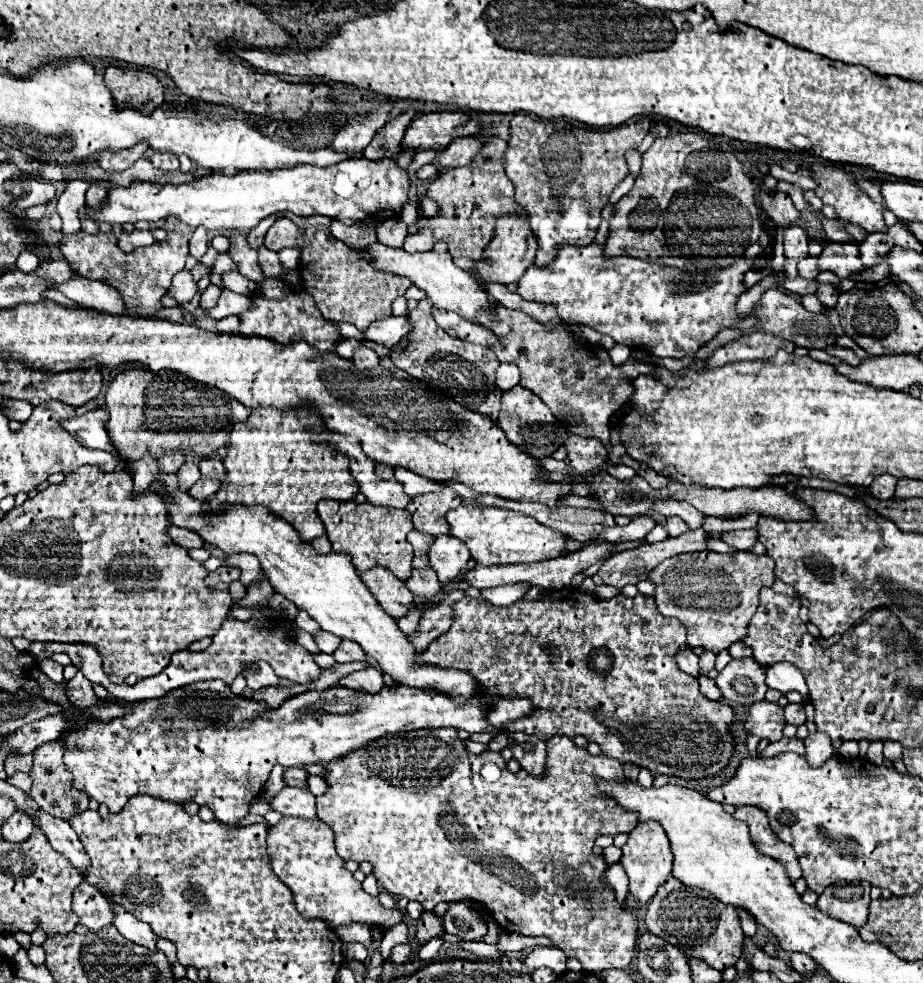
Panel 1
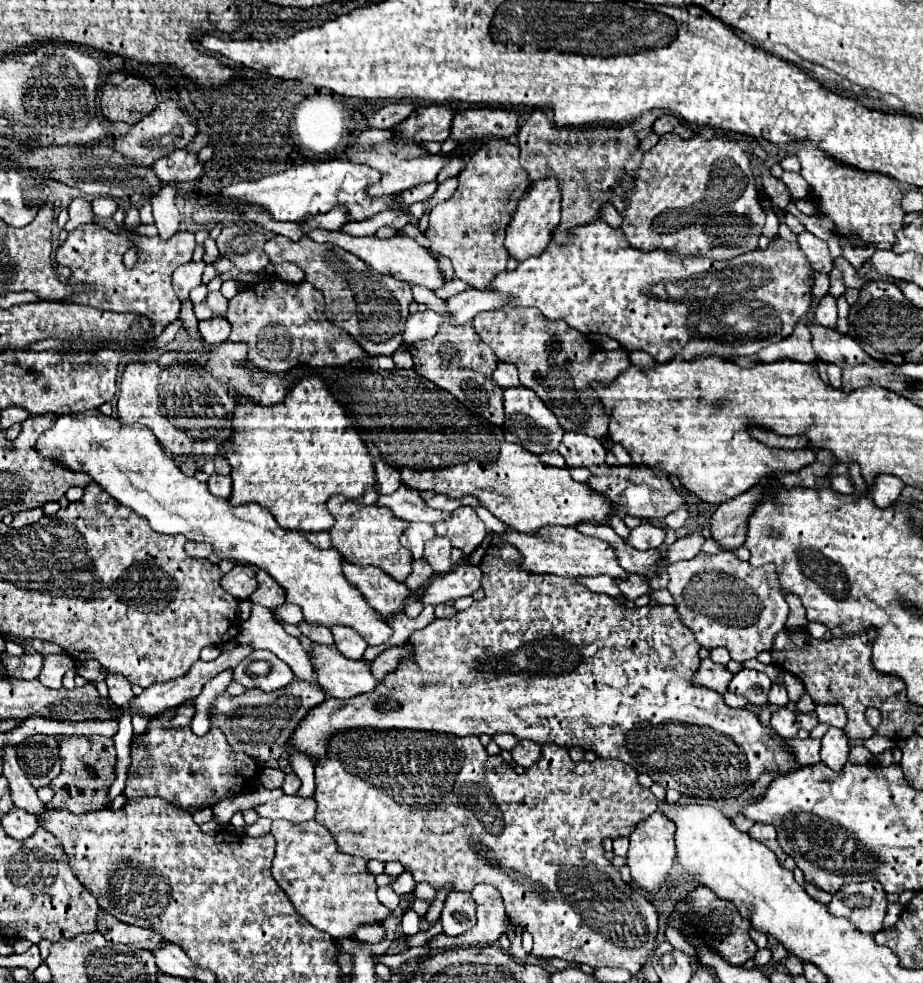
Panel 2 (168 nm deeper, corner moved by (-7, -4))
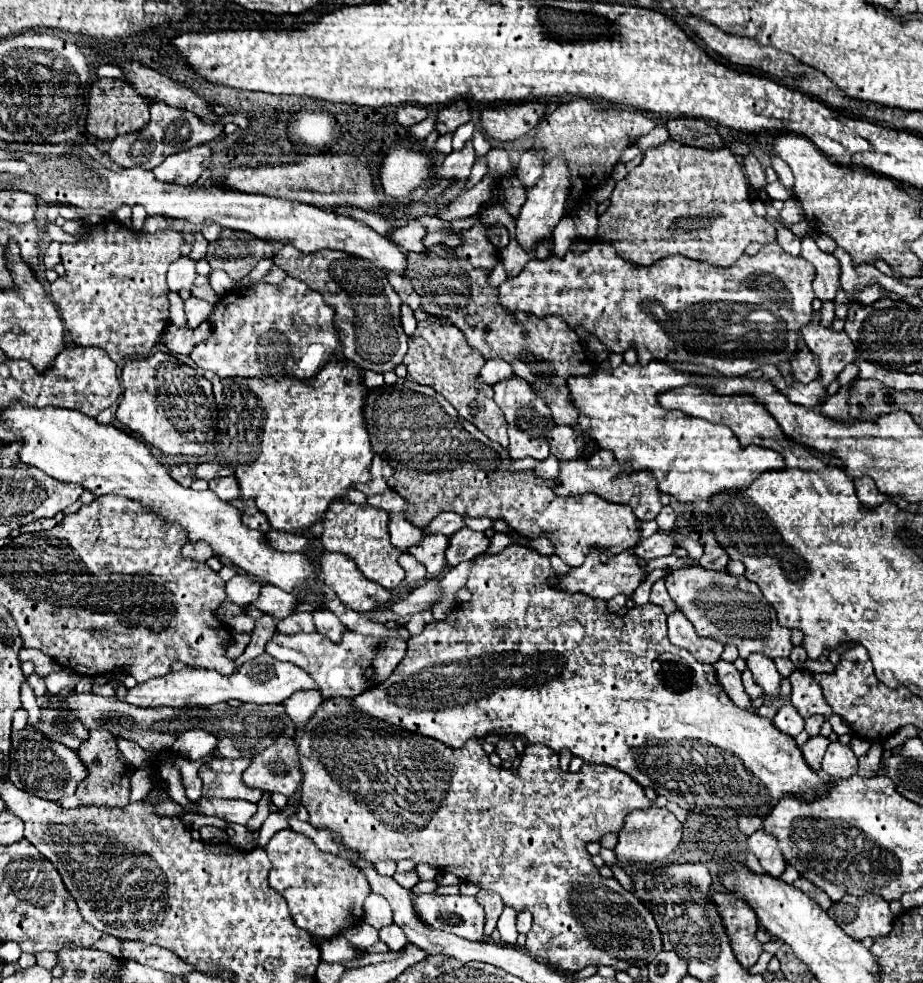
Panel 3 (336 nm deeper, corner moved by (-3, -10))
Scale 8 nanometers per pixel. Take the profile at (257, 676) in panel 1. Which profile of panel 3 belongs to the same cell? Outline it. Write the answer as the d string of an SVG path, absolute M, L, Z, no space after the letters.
M261 654L259 658L245 662L239 668L239 672L233 674L231 678L223 678L221 674L205 668L183 668L179 672L169 672L163 678L153 678L137 684L135 688L129 688L125 702L139 708L187 706L187 704L211 706L211 704L229 702L229 700L241 700L241 702L253 702L253 704L281 704L293 692L299 692L299 690L319 690L319 686L299 666L277 662L275 658L269 658L269 654Z

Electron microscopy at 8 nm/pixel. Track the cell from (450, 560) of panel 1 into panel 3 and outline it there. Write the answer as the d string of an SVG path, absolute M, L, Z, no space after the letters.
M425 534L421 542L409 546L409 554L415 556L431 576L437 576L445 568L445 550L447 550L447 536L441 534Z

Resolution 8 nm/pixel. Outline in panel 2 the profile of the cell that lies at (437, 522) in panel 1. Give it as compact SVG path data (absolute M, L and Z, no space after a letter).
M459 506L451 512L449 520L433 524L437 536L445 536L451 540L455 548L463 548L465 556L469 556L487 536L485 524L479 520L471 506Z

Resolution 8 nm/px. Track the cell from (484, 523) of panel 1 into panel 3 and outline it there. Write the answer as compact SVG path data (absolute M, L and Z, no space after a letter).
M631 550L625 554L617 554L617 558L613 558L613 562L607 562L607 564L603 564L601 558L597 558L597 554L589 554L589 558L585 558L583 566L571 568L571 574L567 574L567 576L559 576L559 586L563 590L569 590L569 594L583 592L591 598L611 600L617 594L631 596L637 590L637 586L647 578L647 574L649 572L637 562L637 558Z

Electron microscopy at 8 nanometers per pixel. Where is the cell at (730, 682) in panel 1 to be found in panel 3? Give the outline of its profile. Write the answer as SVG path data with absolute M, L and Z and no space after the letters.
M745 668L745 672L743 672L743 686L745 686L745 692L749 692L749 696L751 696L753 700L763 694L763 688L753 680L749 668Z

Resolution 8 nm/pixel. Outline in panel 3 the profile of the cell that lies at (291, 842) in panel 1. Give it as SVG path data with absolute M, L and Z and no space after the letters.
M289 828L277 832L269 840L267 856L271 860L269 884L287 900L289 914L299 928L327 940L361 922L363 900L367 894L371 894L369 882L365 882L361 870L353 868L341 858L321 854L321 850L317 850L309 838Z

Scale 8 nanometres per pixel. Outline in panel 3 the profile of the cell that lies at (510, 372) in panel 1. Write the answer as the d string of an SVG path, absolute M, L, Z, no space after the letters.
M489 358L485 362L485 366L481 368L481 378L491 386L509 378L509 376L513 376L513 372L511 372L509 362L505 362L503 358Z

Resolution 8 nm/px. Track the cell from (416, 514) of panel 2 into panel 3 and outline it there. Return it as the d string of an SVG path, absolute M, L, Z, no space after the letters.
M445 512L445 514L439 514L423 532L439 532L439 534L445 534L447 538L451 538L463 526L465 526L463 516L453 514L453 512Z

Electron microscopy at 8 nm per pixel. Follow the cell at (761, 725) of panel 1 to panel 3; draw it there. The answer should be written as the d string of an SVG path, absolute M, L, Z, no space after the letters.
M791 704L781 706L779 712L775 714L773 722L775 722L775 726L777 726L781 732L785 732L785 734L789 734L789 736L797 736L797 734L803 730L803 726L805 726L805 720L799 716L797 708L791 706Z

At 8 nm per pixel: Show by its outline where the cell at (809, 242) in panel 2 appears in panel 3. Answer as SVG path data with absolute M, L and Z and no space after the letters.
M805 236L801 240L801 256L811 262L817 270L817 276L813 280L813 290L815 296L823 302L827 300L835 300L835 294L839 290L839 276L841 276L841 266L839 260L833 254L827 254L823 250L819 250L819 246L815 244L815 240L811 236Z

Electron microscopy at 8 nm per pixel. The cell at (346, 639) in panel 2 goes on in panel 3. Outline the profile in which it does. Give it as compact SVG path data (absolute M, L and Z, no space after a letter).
M315 610L313 612L313 622L315 622L315 628L319 634L327 636L329 640L333 642L339 642L343 632L347 632L347 628L339 622L339 618L331 612L331 610Z

